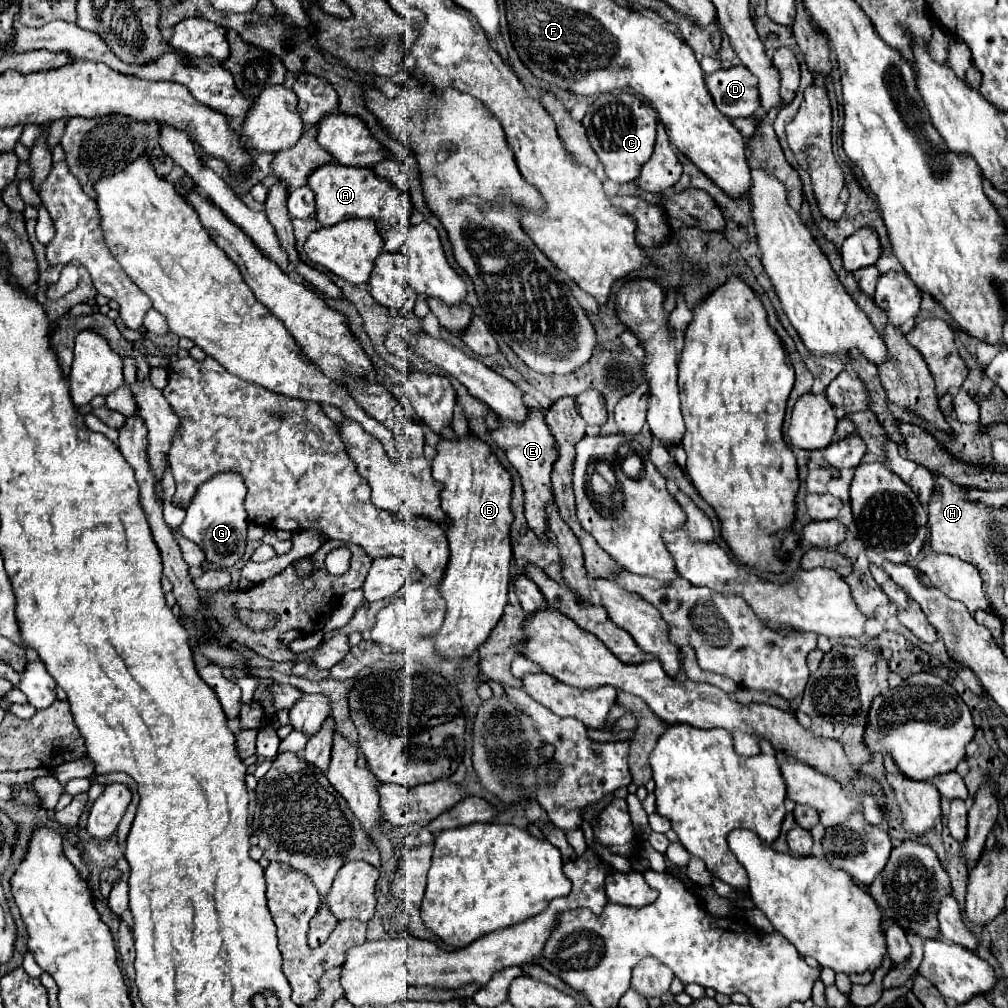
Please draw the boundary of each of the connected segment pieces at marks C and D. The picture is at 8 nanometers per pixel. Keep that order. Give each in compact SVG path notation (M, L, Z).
M606 93L600 95L586 111L582 125L586 127L588 141L604 165L608 179L616 183L630 183L638 179L642 165L652 157L656 135L656 113L634 93Z
M744 65L708 75L706 85L716 107L730 119L752 117L760 107L756 77Z

